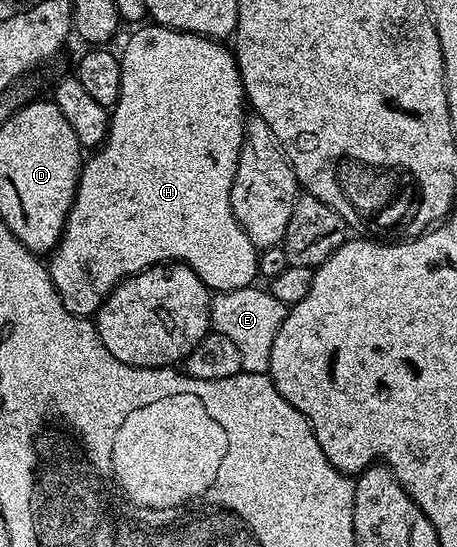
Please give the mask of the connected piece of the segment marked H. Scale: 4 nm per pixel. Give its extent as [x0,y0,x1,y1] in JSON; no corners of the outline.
[46,26,258,318]

